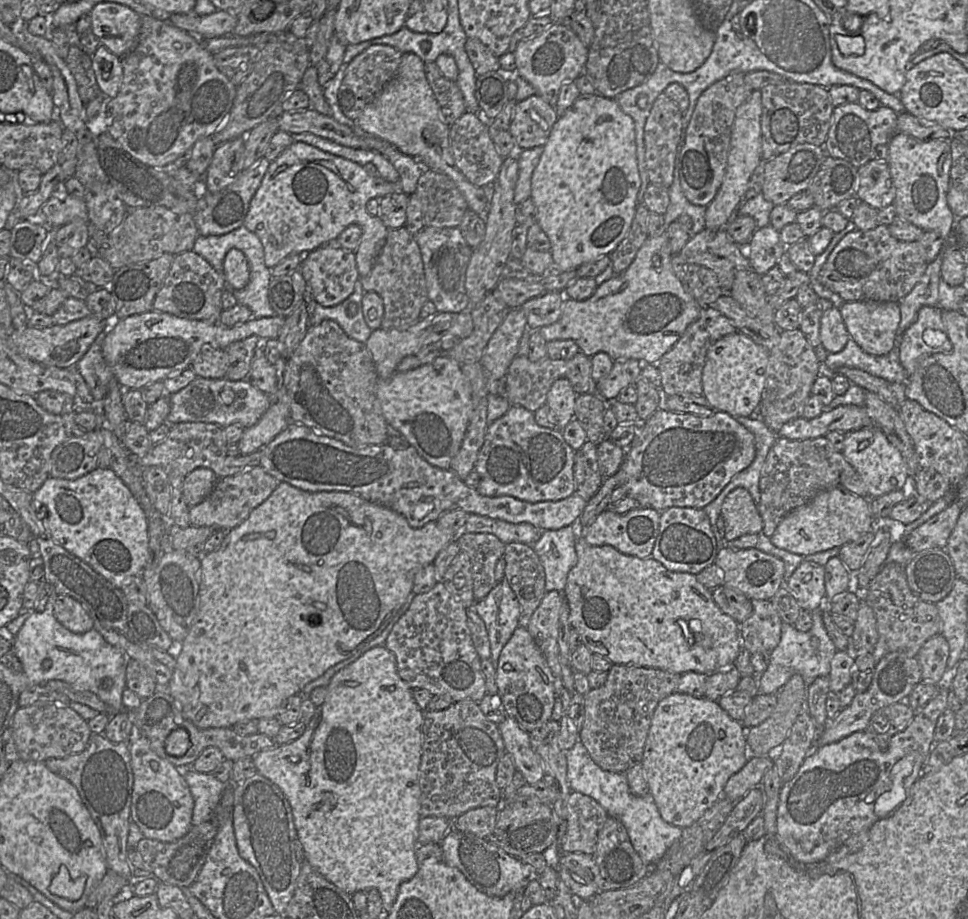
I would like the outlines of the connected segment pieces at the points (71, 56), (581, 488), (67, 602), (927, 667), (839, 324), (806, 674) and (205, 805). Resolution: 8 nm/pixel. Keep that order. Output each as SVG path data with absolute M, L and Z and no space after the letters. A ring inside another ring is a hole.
M70 46L65 62L73 75L84 106L102 95L92 68L92 58L80 47Z
M589 440L575 453L574 481L576 491L586 501L598 492L604 481L598 467L597 444Z
M56 595L54 615L65 628L74 633L82 634L94 628L94 621L82 604L69 595Z
M941 634L928 639L917 653L922 681L933 685L943 685L946 680L949 646Z
M832 307L820 319L820 341L828 353L838 353L847 344L850 336L839 308Z
M819 608L811 612L812 627L807 632L800 632L793 626L781 624L781 638L779 644L769 654L767 669L758 677L758 694L768 695L776 694L787 683L793 674L802 676L807 687L818 677L828 676L830 672L830 663L837 652L832 640L827 634L823 623L824 608ZM817 638L819 645L817 648L811 644L811 639Z
M191 767L177 768L182 772L194 800L192 824L208 821L228 783L219 781L212 773L200 773Z

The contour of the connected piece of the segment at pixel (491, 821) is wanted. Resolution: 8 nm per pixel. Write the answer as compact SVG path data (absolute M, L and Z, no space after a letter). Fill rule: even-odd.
M496 807L470 809L451 821L451 828L486 838L494 830L498 812Z

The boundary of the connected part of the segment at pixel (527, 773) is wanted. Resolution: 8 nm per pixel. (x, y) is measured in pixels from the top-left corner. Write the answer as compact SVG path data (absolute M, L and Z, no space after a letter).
M506 718L498 725L505 752L510 754L515 766L527 784L534 784L544 777L542 760L530 743L529 733L523 730L517 721Z

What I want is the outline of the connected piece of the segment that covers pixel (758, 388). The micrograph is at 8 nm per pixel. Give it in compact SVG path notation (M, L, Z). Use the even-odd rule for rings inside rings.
M738 331L716 341L708 350L702 372L703 395L711 406L733 417L750 417L764 394L769 354L765 347Z

